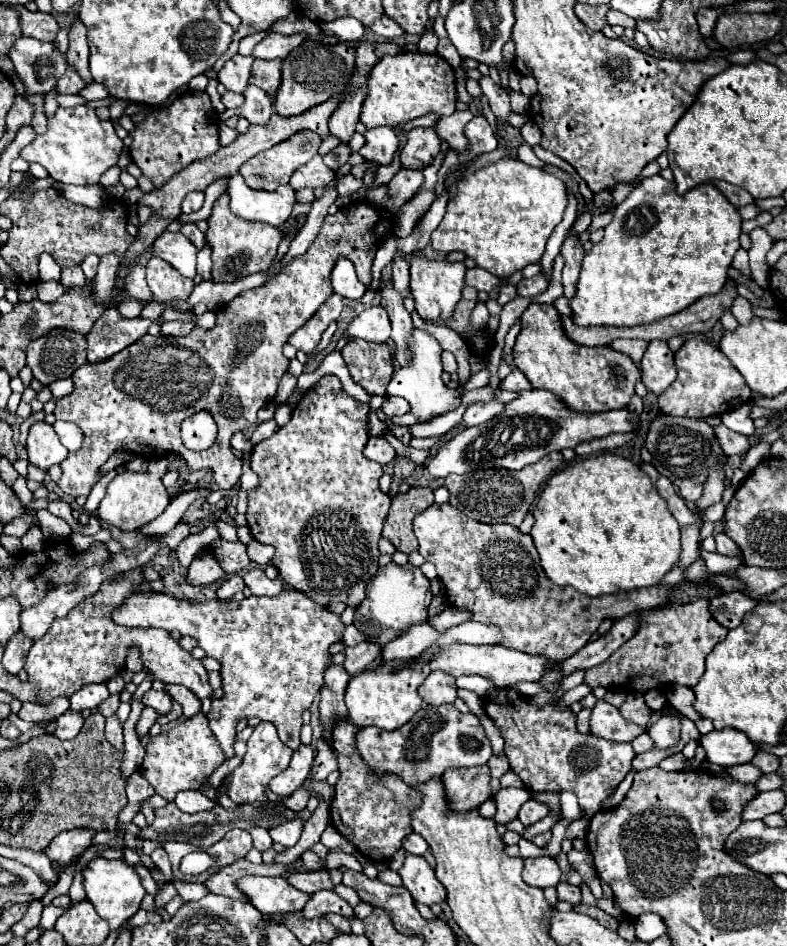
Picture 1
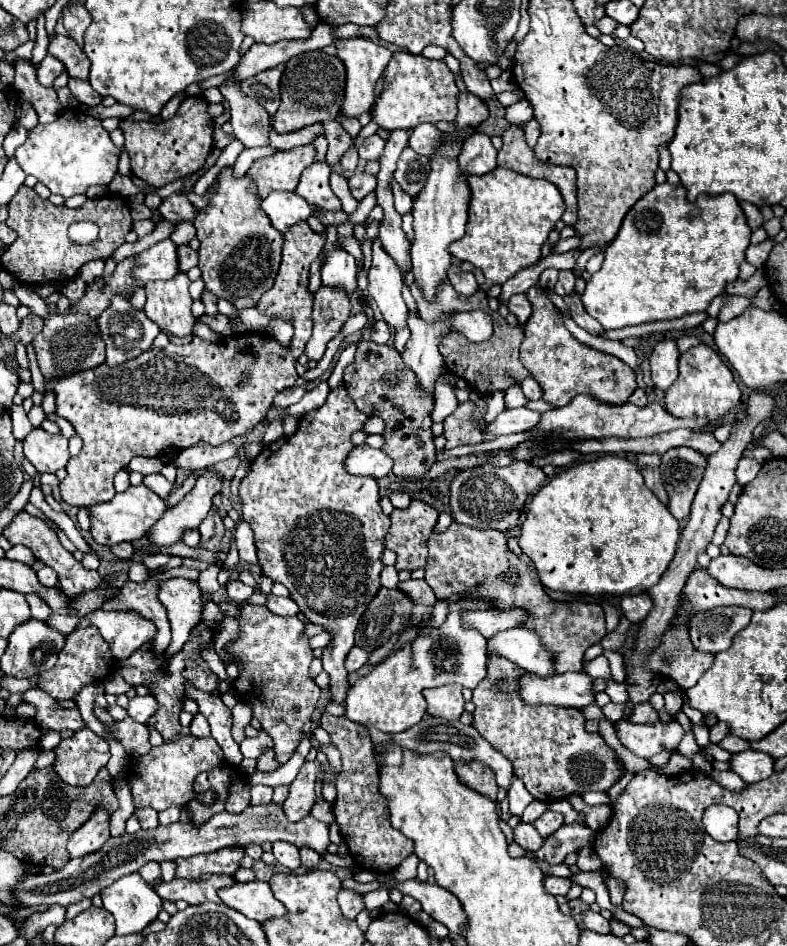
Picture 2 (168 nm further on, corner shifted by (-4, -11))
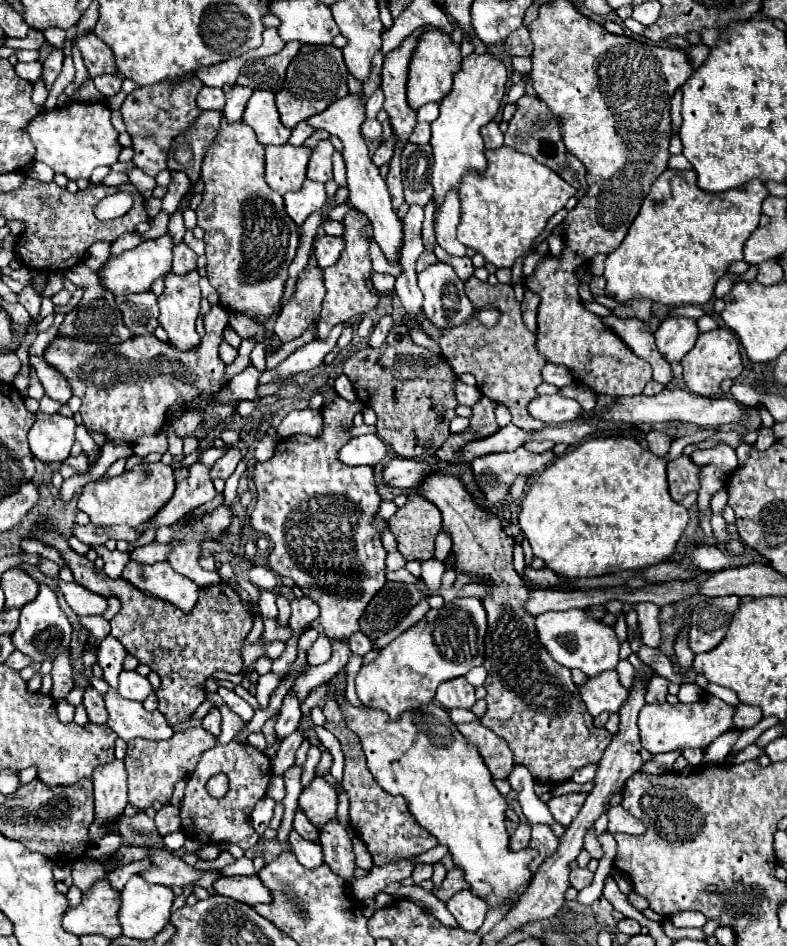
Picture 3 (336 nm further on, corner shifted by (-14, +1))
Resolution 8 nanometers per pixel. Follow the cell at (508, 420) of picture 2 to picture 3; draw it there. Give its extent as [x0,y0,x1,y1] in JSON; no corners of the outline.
[528,394,582,426]

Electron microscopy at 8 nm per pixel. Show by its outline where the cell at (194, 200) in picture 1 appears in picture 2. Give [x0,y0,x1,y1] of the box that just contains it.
[158,192,196,222]

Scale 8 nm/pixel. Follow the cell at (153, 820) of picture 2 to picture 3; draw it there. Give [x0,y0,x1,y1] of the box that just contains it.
[156,804,180,836]

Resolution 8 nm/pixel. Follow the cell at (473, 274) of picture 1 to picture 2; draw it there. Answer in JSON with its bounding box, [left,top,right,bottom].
[448,264,478,296]

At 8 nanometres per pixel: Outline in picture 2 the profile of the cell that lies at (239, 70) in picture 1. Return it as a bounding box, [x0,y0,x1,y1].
[220,84,270,148]

